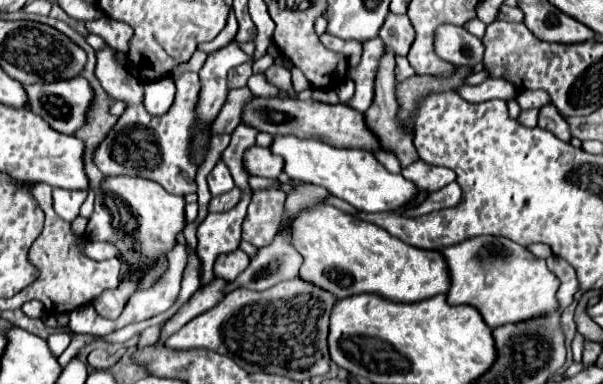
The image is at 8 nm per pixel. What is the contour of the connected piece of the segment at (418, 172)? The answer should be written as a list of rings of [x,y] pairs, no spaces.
[[[419,160],[415,164],[411,164],[409,168],[405,168],[401,172],[401,176],[405,176],[407,180],[411,180],[415,186],[417,186],[417,194],[413,196],[413,200],[409,200],[403,210],[407,208],[415,208],[419,202],[417,202],[417,196],[421,192],[425,194],[431,194],[431,192],[437,192],[441,188],[445,188],[447,184],[455,182],[455,172],[447,170],[447,168],[439,168],[439,166],[429,166],[427,162]]]

